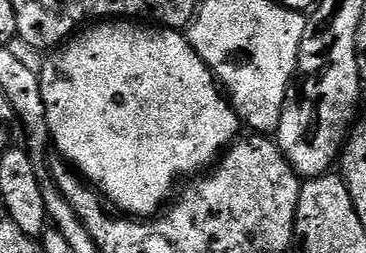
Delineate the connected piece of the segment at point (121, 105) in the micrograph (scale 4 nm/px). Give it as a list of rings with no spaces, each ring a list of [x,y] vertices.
[[[106,20],[101,24],[94,24],[86,29],[75,33],[73,37],[63,42],[53,52],[45,55],[45,62],[40,77],[42,79],[44,108],[48,112],[50,136],[56,150],[58,146],[59,152],[67,158],[65,161],[85,181],[89,182],[95,190],[101,192],[105,201],[111,207],[113,207],[112,205],[119,206],[122,209],[119,211],[123,215],[146,220],[151,216],[157,215],[167,205],[166,197],[170,193],[172,193],[171,195],[175,193],[174,185],[181,178],[187,177],[186,179],[189,179],[191,176],[197,175],[199,172],[205,171],[217,163],[223,151],[239,137],[238,126],[240,127],[240,119],[238,113],[230,105],[229,97],[220,89],[218,79],[215,78],[214,73],[208,68],[208,64],[196,52],[196,48],[191,44],[189,37],[181,29],[159,28],[154,24],[135,24],[130,20]]]

